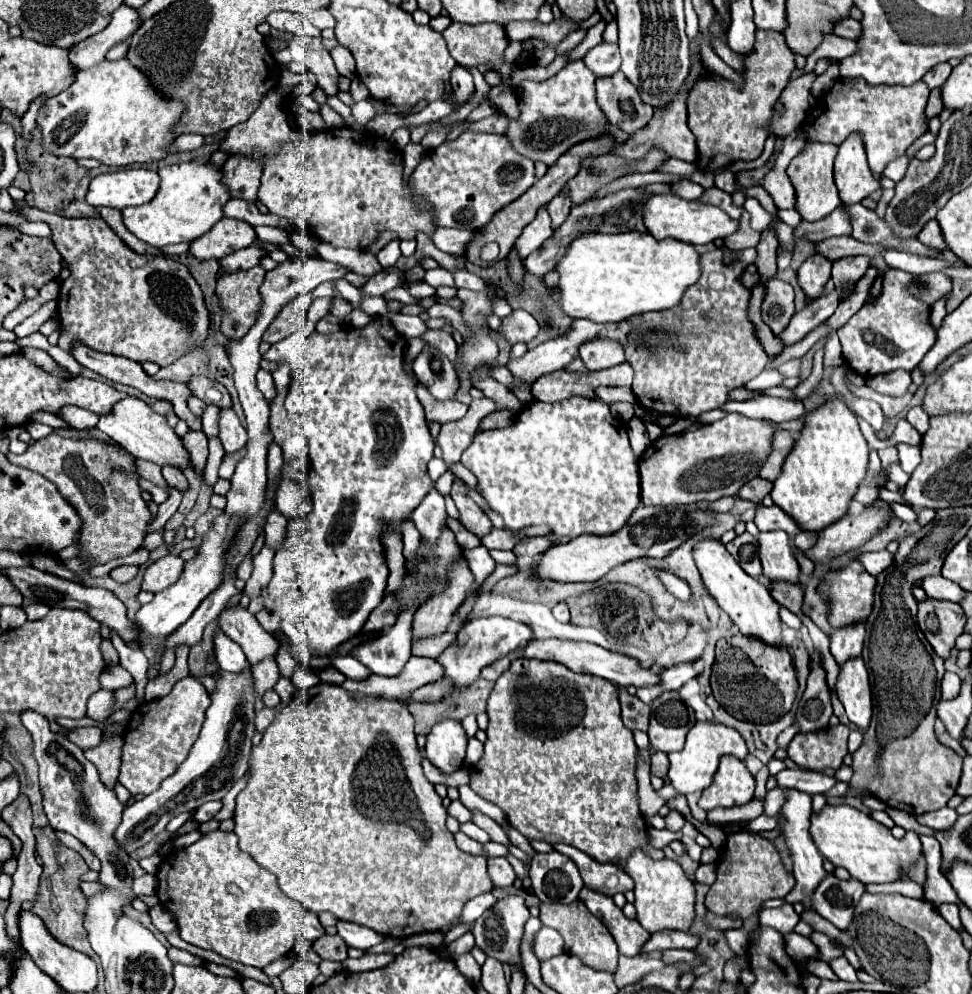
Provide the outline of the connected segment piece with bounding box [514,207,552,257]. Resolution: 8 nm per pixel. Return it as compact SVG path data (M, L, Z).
M540 207L536 213L536 219L524 227L522 235L516 239L516 249L520 257L528 257L536 247L542 247L542 243L552 237L552 227L550 227L550 215L546 207Z

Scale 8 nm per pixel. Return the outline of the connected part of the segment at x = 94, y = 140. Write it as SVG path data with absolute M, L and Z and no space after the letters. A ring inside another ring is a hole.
M128 59L98 63L90 71L80 71L76 81L50 99L38 115L42 145L46 151L64 157L90 157L108 167L150 163L164 159L176 141L174 125L184 113L184 103L168 99L152 87L152 81Z

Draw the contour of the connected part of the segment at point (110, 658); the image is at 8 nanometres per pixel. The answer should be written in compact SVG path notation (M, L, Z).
M108 639L102 641L102 655L104 655L106 665L116 665L116 663L118 663L118 653L116 653L116 649L112 647L112 641L108 641Z

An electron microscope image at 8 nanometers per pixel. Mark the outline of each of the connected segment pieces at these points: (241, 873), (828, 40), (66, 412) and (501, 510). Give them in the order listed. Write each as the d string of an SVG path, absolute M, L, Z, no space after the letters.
M218 829L202 835L198 843L168 855L162 861L162 867L156 873L156 877L156 895L160 899L160 905L164 905L174 915L176 925L180 929L180 937L186 943L214 951L224 959L260 969L292 951L296 941L294 919L304 909L300 903L296 903L280 891L276 875L260 869L260 865L254 863L254 859L250 859L248 853L240 851L236 833L224 833Z
M824 35L820 47L807 57L804 72L812 72L814 70L816 61L822 59L822 57L832 57L832 59L844 59L844 57L850 57L858 51L858 43L856 41L850 41L850 39L844 39L844 37L838 37L838 35Z
M64 407L62 409L62 419L76 429L94 429L98 423L98 415L80 407Z
M572 397L560 403L542 403L542 401L532 401L528 403L516 417L514 423L506 429L490 429L484 433L478 433L474 437L474 441L470 443L470 447L462 453L460 463L464 467L468 467L476 477L478 477L478 485L480 485L480 495L486 499L486 503L504 519L504 527L518 531L530 525L550 525L552 533L548 535L554 543L560 541L568 541L574 539L576 535L582 533L594 533L594 535L608 535L618 531L620 527L624 527L624 523L628 521L628 517L632 515L632 511L640 505L640 477L638 477L638 459L632 453L632 447L628 443L628 435L626 435L626 423L618 421L610 415L610 409L606 403L598 401L598 399L584 399L584 397Z

